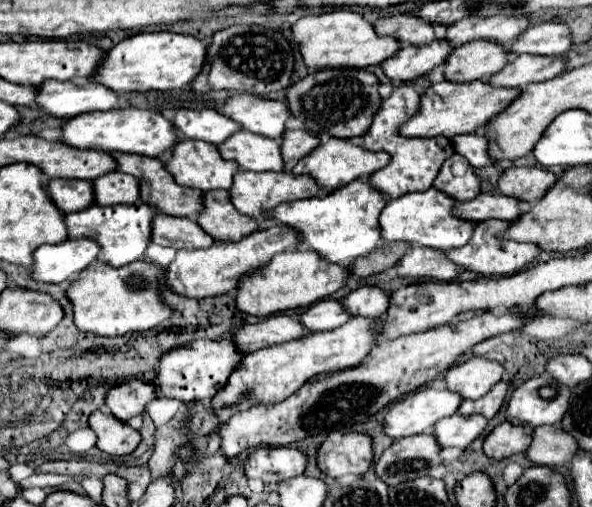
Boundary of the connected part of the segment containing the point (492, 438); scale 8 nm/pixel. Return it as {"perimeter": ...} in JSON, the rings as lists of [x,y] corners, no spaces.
{"perimeter":[[[510,422],[498,424],[484,440],[484,454],[494,460],[508,458],[518,452],[526,452],[532,440],[532,428],[514,426]]]}

